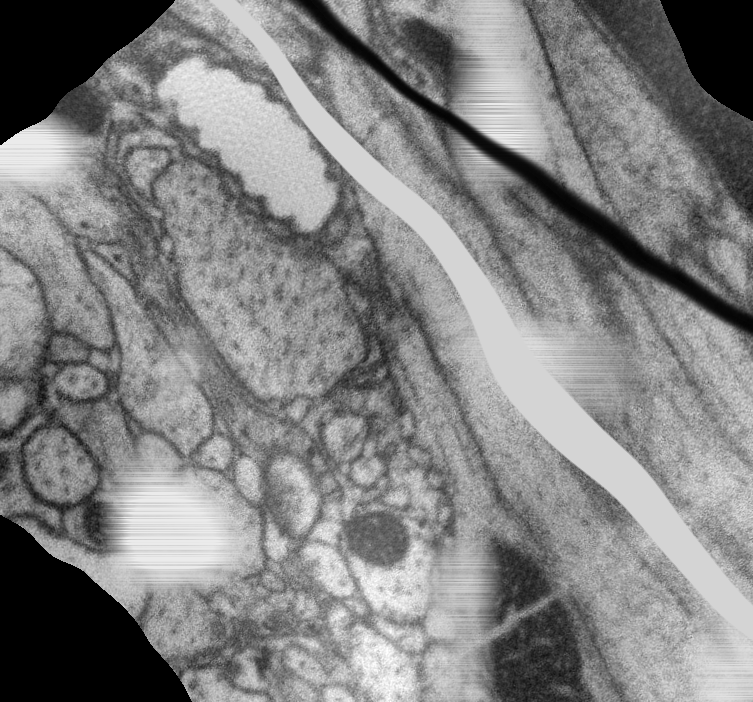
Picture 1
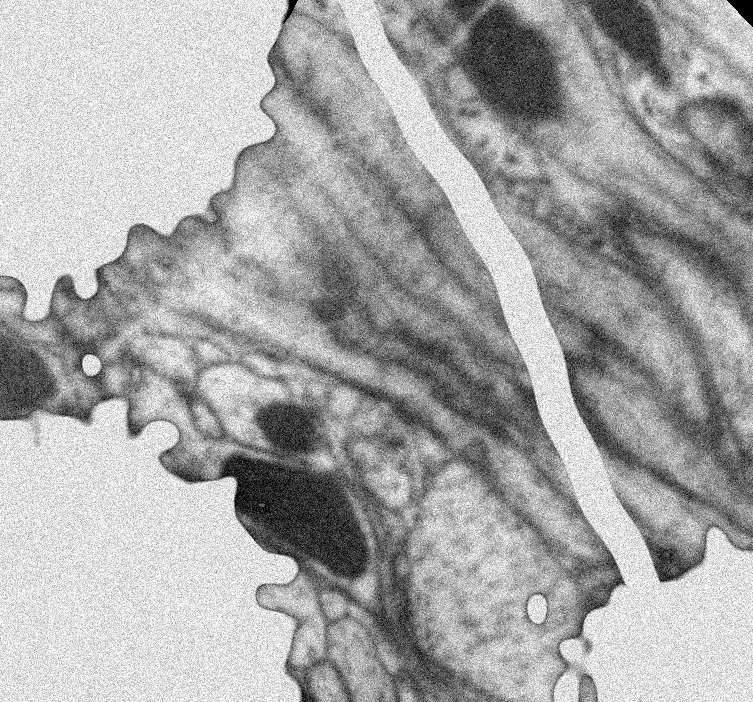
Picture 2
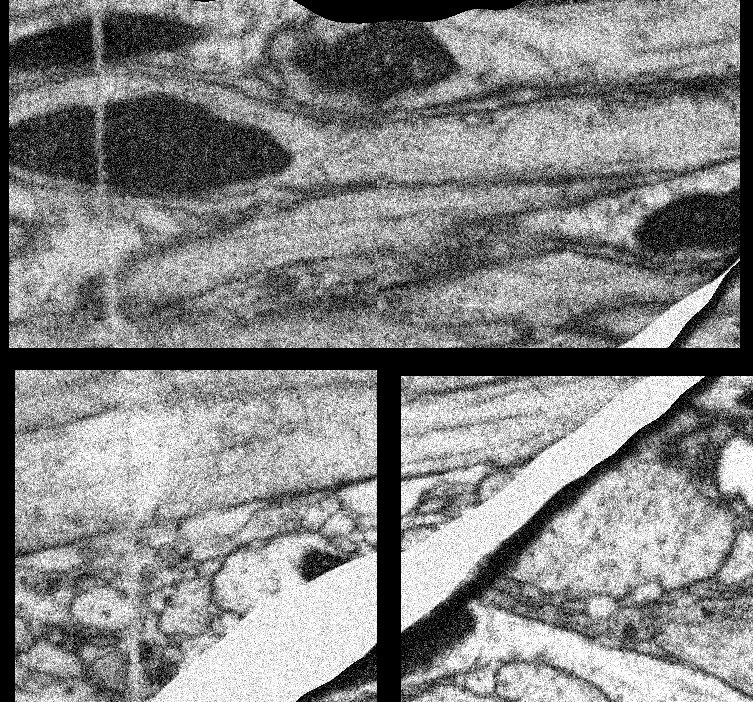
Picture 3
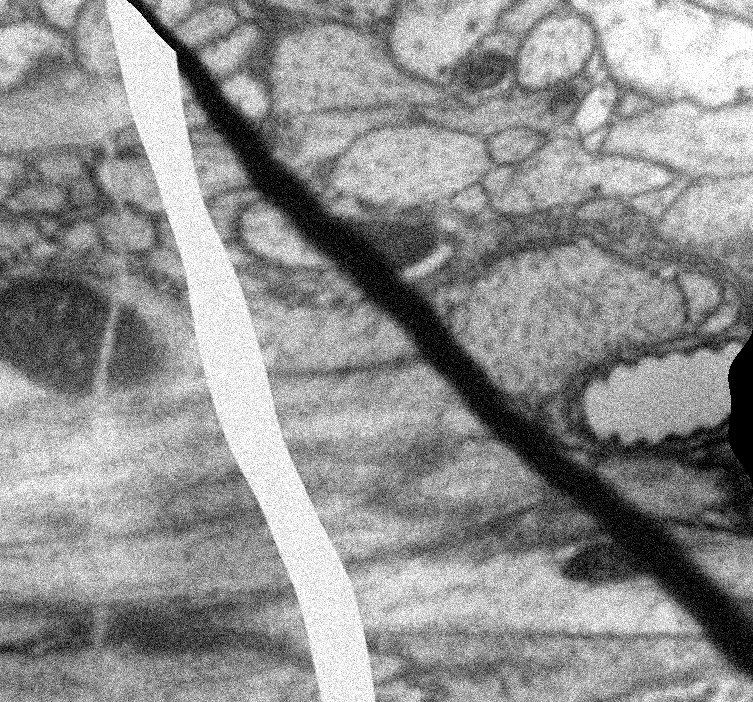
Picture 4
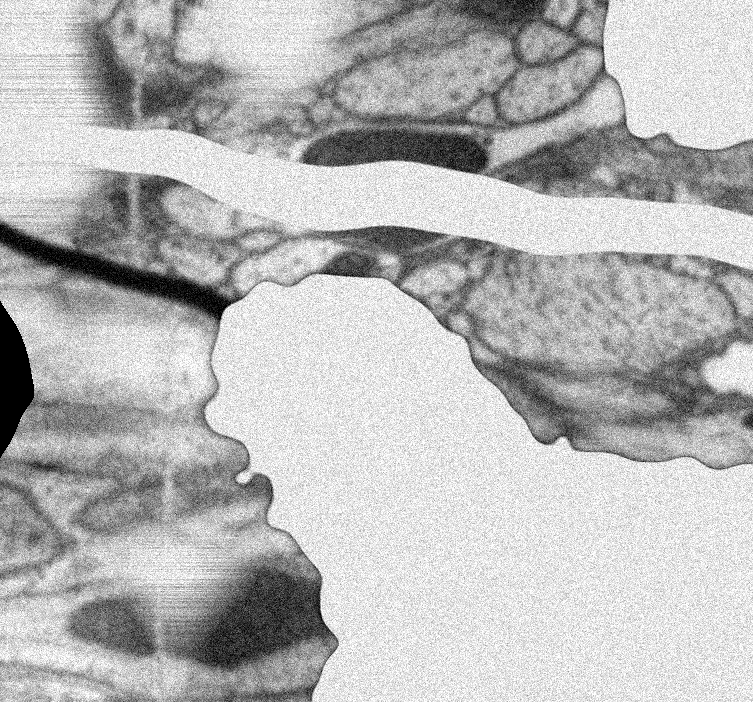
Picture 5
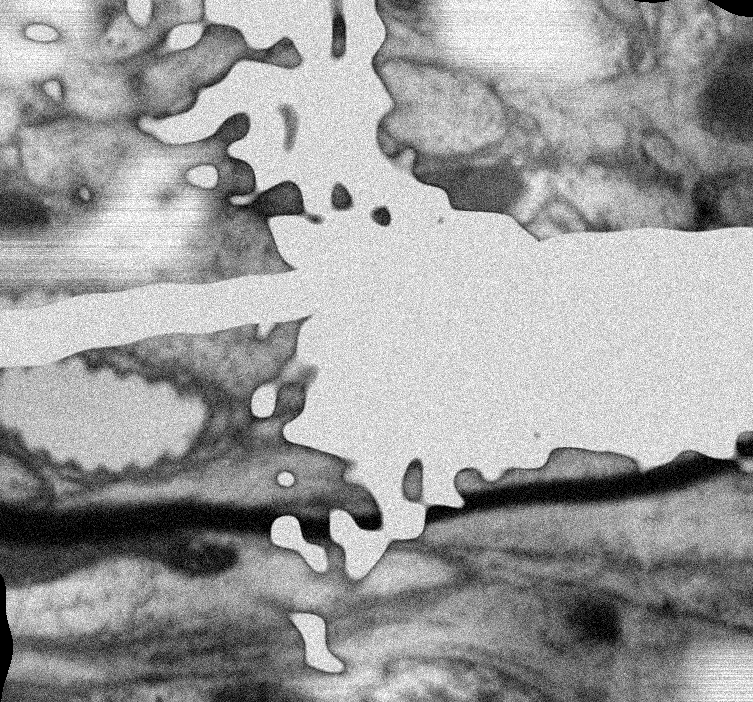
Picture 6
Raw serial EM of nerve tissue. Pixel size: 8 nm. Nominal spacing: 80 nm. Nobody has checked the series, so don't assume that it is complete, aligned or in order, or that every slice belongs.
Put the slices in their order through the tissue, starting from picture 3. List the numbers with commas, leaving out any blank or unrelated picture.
3, 5, 2, 6, 4, 1

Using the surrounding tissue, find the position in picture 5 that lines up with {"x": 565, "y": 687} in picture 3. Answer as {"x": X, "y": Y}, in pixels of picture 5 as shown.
{"x": 560, "y": 89}

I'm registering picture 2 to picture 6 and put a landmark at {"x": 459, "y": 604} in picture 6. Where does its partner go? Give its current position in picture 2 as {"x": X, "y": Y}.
{"x": 597, "y": 163}

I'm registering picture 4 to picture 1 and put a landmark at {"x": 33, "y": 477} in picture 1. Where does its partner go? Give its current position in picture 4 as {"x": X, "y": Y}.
{"x": 560, "y": 24}

